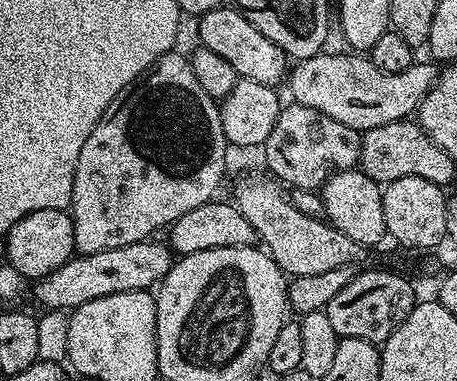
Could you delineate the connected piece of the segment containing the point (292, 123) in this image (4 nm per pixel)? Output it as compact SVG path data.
M289 102L282 107L271 134L265 139L265 164L282 185L290 189L317 190L334 172L347 172L358 167L361 137L362 133L351 130L351 126L327 118L327 114L319 114L319 110L311 110L311 106Z

